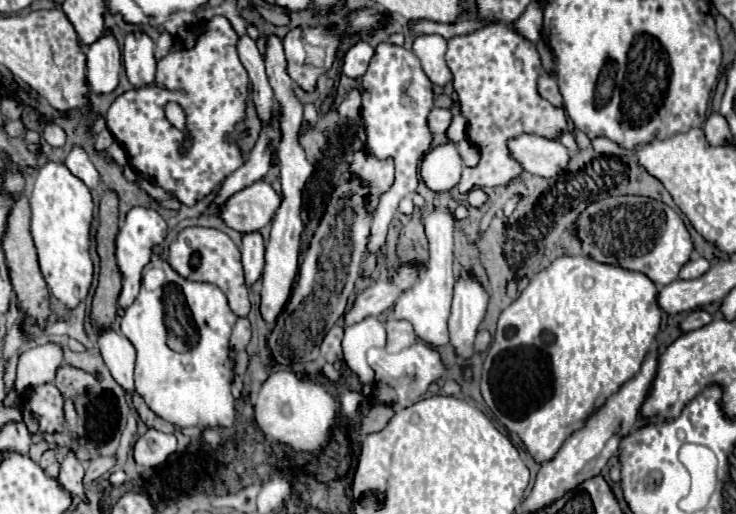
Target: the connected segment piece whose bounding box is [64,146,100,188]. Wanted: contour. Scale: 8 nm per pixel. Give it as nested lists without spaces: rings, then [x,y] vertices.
[[[74,146],[64,164],[66,164],[66,166],[70,168],[70,172],[72,172],[74,176],[78,176],[88,188],[98,188],[98,184],[100,184],[100,174],[98,174],[98,170],[94,168],[94,164],[90,162],[90,158],[88,158],[88,154],[86,154],[86,150],[84,150],[82,146]]]

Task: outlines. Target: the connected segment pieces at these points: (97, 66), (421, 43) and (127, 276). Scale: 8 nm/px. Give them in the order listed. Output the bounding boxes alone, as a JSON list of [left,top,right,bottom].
[[86,32,120,96],[412,34,452,86],[116,208,166,308]]

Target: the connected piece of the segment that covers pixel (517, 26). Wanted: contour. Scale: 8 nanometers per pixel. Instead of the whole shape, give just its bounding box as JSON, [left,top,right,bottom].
[514,2,542,42]

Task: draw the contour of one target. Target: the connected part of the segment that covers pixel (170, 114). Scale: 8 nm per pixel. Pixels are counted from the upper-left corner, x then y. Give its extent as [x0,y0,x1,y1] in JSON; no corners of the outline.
[165,102,186,132]

